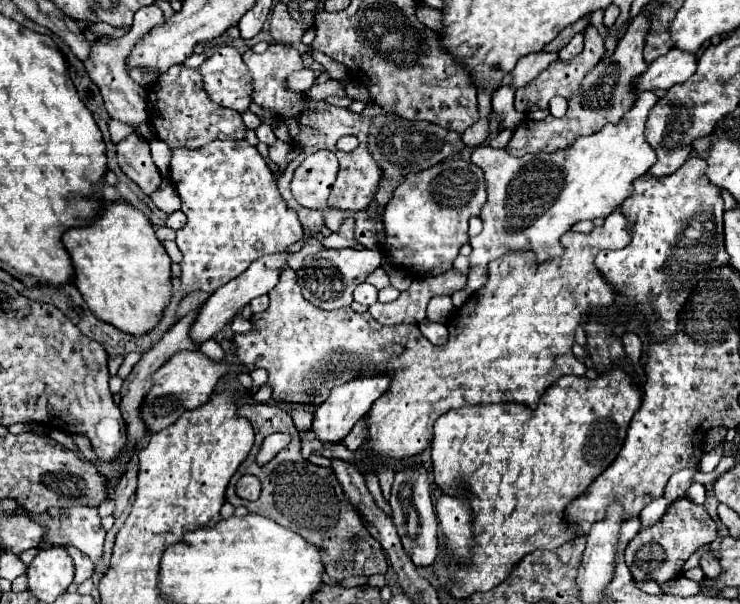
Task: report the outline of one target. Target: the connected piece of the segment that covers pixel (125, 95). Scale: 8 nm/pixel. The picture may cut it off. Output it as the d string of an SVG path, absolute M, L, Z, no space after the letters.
M150 5L150 7L142 7L136 11L136 21L132 23L130 31L120 37L120 39L112 39L112 41L96 41L92 45L92 57L84 63L86 65L86 71L90 75L90 79L100 87L102 95L104 95L104 105L106 105L106 111L112 119L120 121L120 123L126 123L126 125L132 125L132 127L140 127L142 123L146 123L146 109L144 109L144 97L146 97L146 89L140 87L136 81L130 79L128 75L128 67L126 67L126 59L130 55L130 51L134 49L134 45L146 35L150 33L156 25L162 25L164 23L164 15L162 11L156 7L156 5Z

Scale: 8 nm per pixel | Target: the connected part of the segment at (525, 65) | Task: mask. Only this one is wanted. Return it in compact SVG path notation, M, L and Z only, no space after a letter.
M534 53L534 55L522 57L516 63L514 71L512 71L512 83L510 83L510 87L512 89L526 87L540 71L544 71L556 59L558 59L556 53Z

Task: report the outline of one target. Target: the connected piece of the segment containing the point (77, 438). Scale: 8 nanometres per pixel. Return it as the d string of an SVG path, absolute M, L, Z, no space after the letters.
M72 435L72 439L74 439L76 447L80 449L80 453L86 455L86 459L90 459L90 461L96 461L96 459L98 459L96 453L94 453L94 449L90 447L90 441L88 441L84 435Z

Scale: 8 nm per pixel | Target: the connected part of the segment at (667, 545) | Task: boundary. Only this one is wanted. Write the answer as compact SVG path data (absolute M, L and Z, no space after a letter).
M682 497L670 503L668 511L662 519L650 527L644 527L636 533L636 537L626 547L626 565L636 581L656 581L658 585L672 581L682 575L682 567L688 557L704 543L712 543L716 539L716 523L708 515L704 505L692 503Z

